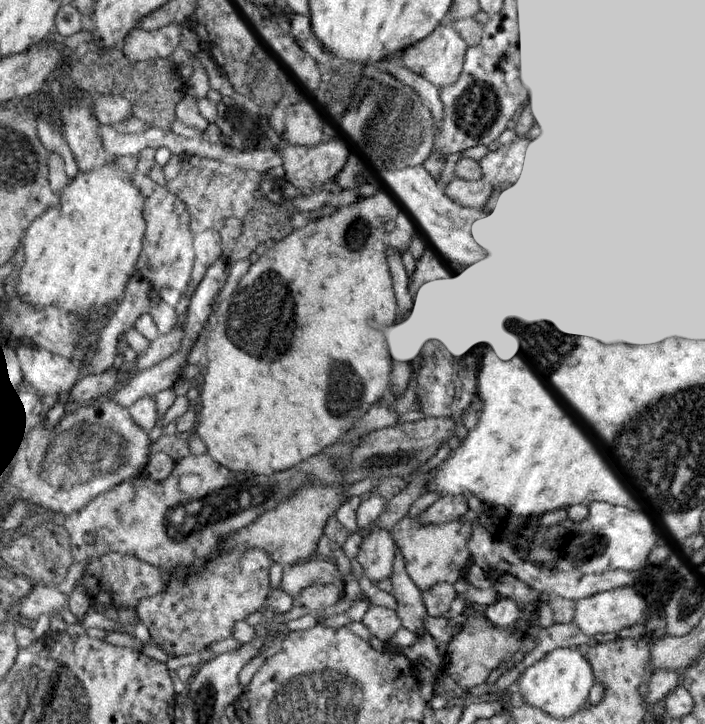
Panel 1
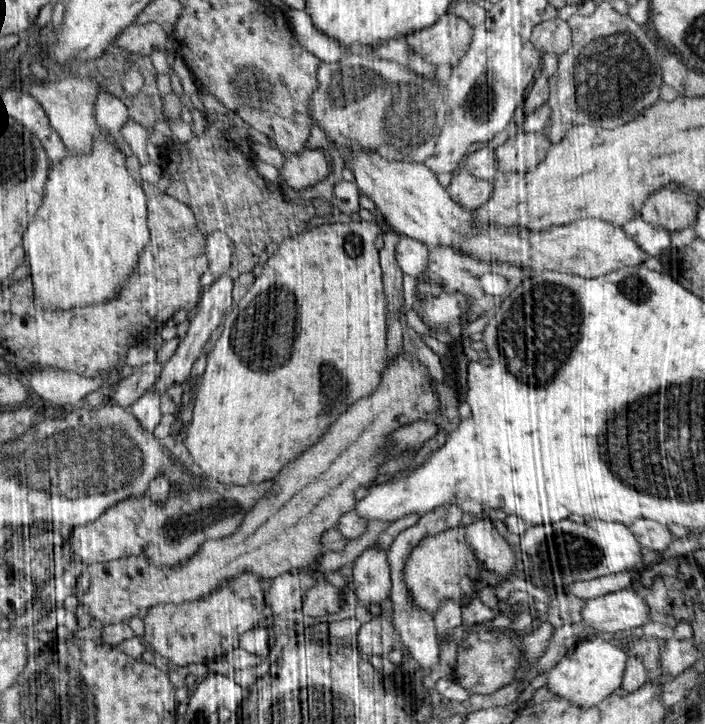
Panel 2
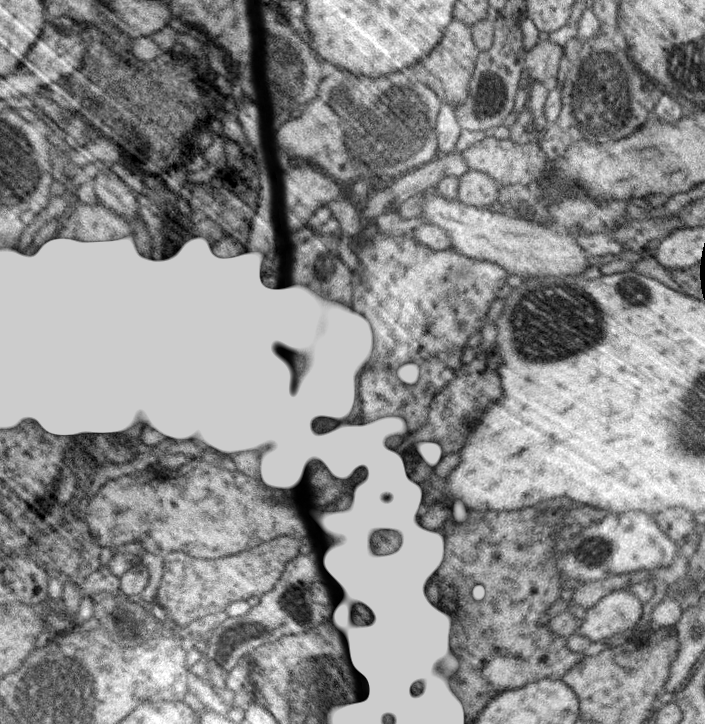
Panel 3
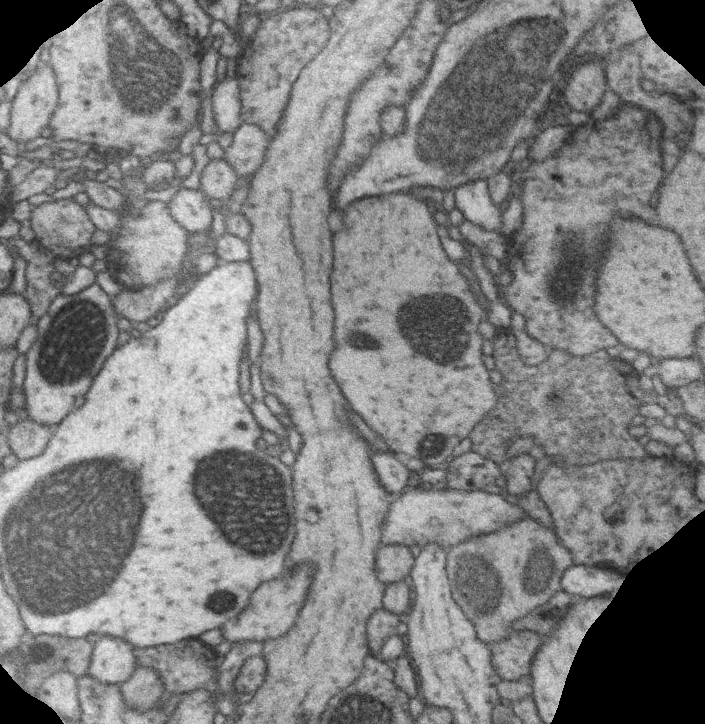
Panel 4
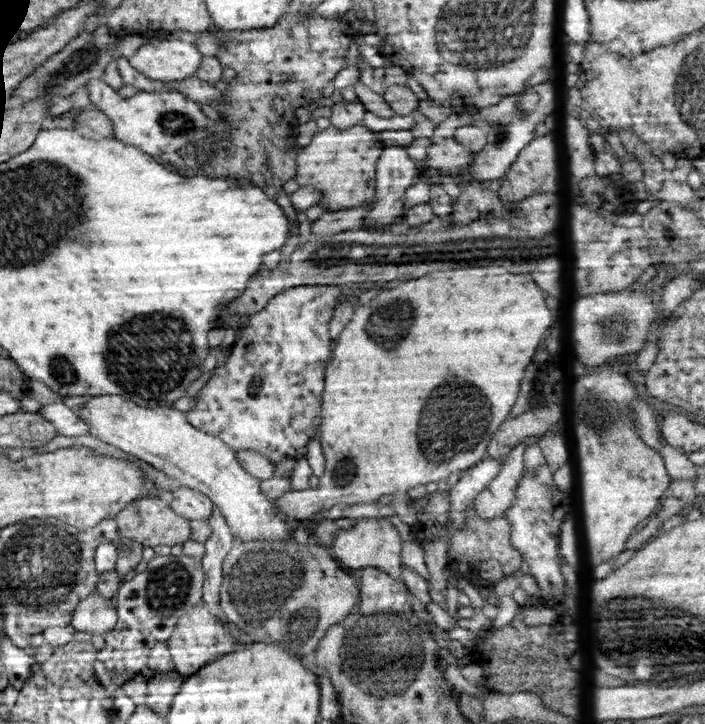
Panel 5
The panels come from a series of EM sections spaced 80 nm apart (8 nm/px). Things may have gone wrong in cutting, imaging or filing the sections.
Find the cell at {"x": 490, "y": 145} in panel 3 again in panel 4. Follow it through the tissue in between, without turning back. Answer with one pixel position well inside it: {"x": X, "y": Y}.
{"x": 380, "y": 624}

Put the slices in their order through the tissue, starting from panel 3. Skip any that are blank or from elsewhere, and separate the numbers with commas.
3, 5, 1, 2, 4

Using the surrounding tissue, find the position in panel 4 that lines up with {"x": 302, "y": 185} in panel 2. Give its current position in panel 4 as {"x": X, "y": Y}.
{"x": 507, "y": 447}

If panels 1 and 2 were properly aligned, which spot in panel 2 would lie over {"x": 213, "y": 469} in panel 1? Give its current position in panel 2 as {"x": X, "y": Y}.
{"x": 202, "y": 482}

